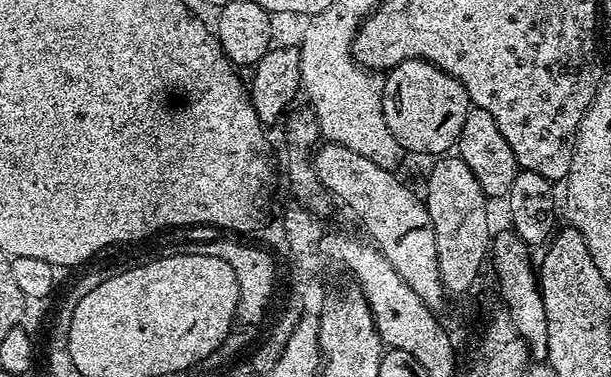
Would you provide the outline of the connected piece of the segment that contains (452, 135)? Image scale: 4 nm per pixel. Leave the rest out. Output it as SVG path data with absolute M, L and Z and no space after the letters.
M410 59L401 65L391 68L386 72L383 81L383 112L385 113L385 125L389 125L389 133L397 137L397 141L403 146L404 152L415 155L431 155L430 157L443 157L447 151L456 146L461 133L461 125L465 125L465 117L473 104L467 96L467 90L449 73L445 73L437 65L433 65L424 59Z

